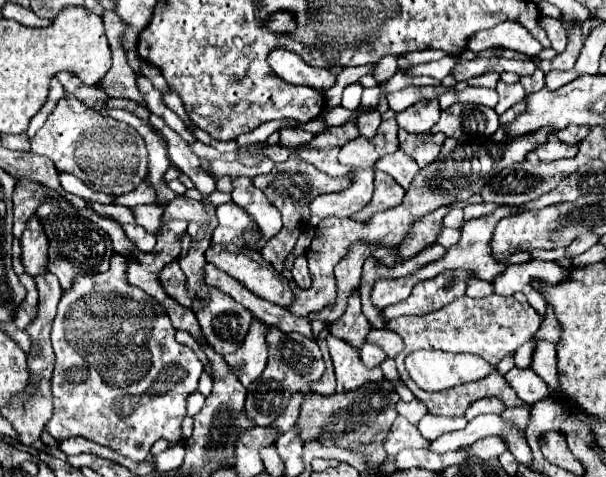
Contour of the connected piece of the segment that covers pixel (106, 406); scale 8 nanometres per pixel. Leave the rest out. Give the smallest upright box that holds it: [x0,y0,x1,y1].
[46,253,202,461]

